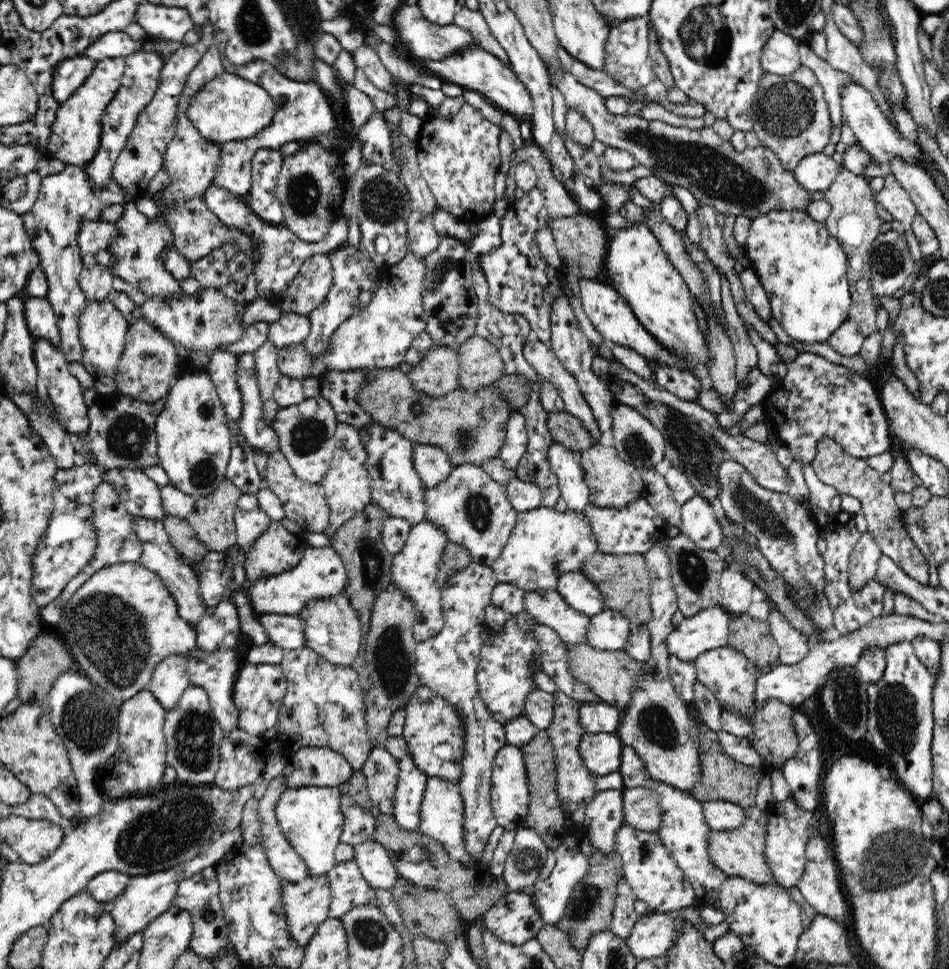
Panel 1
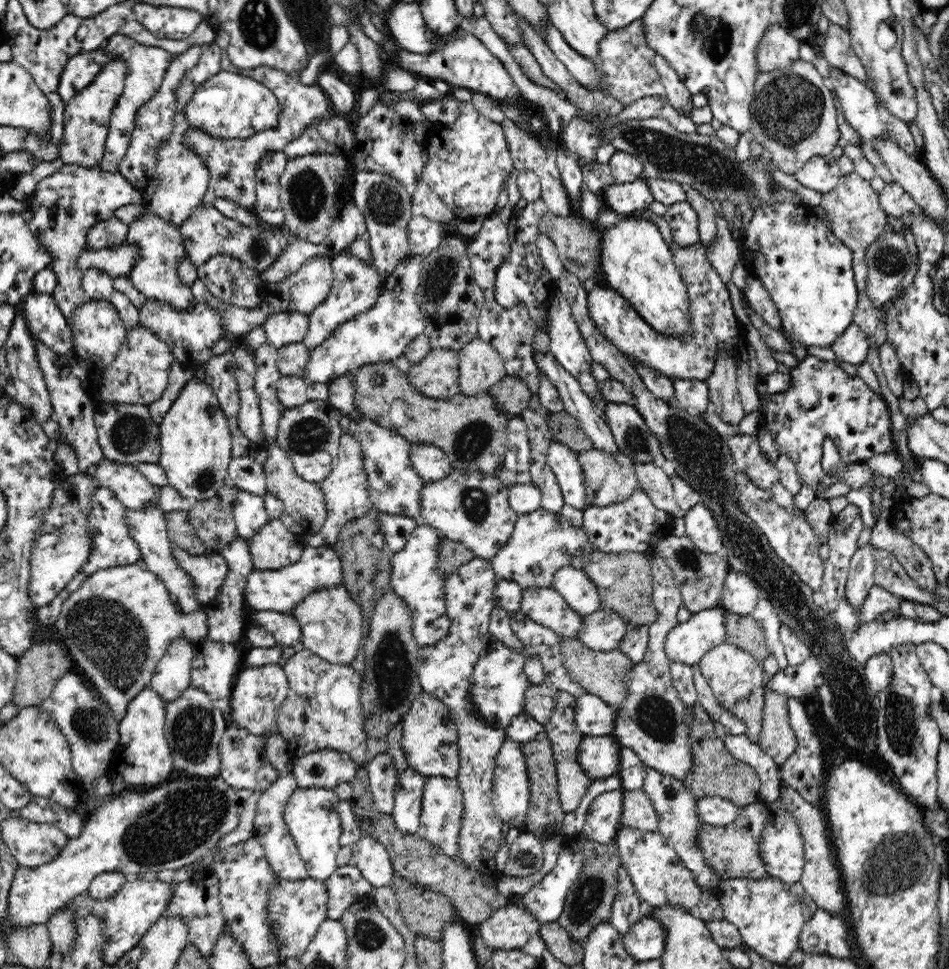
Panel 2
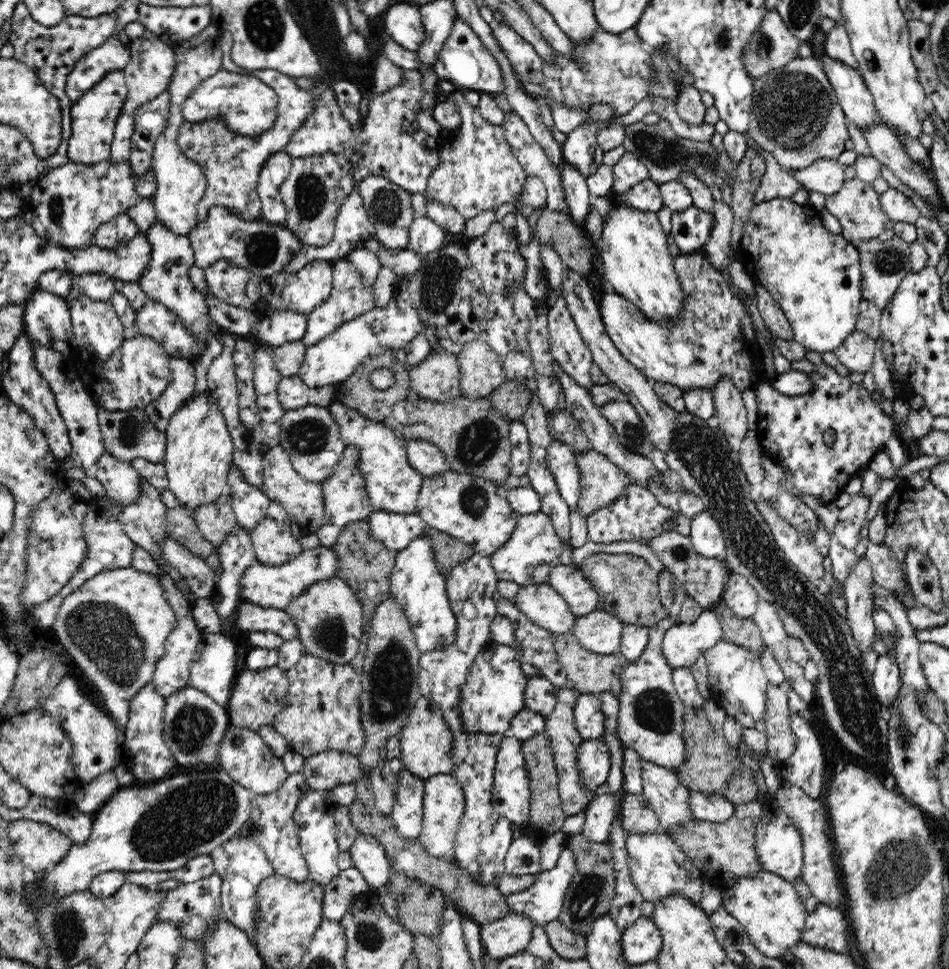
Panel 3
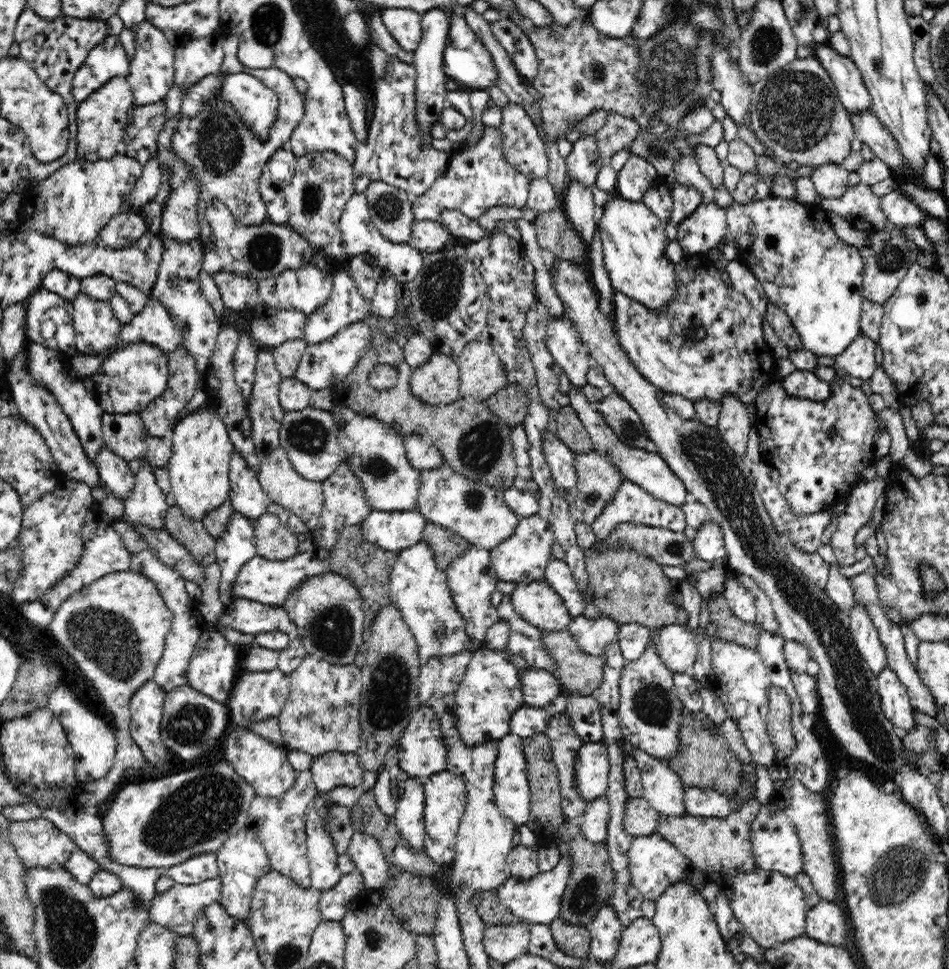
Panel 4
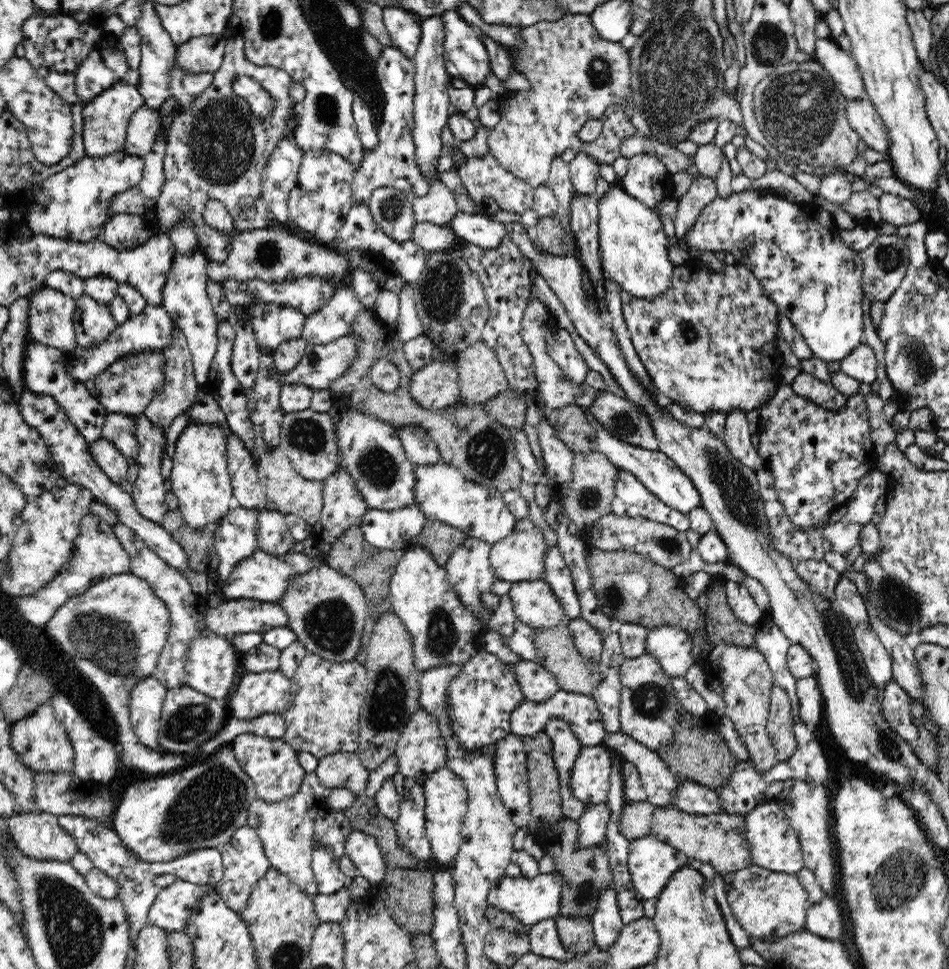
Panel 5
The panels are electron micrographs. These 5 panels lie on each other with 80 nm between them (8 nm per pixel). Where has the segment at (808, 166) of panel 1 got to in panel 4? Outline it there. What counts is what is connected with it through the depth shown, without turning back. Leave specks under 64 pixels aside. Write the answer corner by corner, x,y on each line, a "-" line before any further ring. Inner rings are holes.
834,162
814,168
808,177
813,182
818,196
824,199
838,198
848,186
848,172

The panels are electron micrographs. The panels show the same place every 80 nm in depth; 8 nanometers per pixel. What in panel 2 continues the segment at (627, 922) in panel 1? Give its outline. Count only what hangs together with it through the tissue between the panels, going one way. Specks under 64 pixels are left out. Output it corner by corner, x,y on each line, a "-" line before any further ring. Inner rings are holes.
623,867
618,870
617,882
617,893
613,900
609,924
618,933
625,935
644,915
639,908
641,898
634,889
629,873

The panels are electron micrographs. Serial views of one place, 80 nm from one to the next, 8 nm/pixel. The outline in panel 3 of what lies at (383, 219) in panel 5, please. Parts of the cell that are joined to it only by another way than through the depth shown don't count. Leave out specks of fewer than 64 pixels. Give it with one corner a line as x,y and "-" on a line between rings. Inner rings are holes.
377,175
366,176
360,182
355,182
355,188
362,199
362,206
366,210
368,218
372,221
374,235
376,235
380,247
384,247
388,251
408,249
408,234
413,222
414,209
411,205
414,198
412,194
390,180

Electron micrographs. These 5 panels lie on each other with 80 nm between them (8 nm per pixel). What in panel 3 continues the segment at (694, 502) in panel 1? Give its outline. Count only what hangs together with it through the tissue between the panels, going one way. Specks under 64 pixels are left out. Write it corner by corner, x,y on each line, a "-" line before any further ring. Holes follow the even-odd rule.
706,510
690,519
689,537
696,552
707,560
720,558
725,550
720,524

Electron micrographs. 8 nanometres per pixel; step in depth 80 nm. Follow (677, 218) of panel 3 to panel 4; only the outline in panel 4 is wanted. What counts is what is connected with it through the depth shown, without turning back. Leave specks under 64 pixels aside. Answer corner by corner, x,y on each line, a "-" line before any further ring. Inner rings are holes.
768,196
744,205
733,202
725,209
712,202
700,204
688,218
676,224
676,240
690,256
706,255
708,248
716,246
720,240
736,240
736,259
754,273
767,298
790,317
803,348
817,356
835,357
861,334
860,310
866,304
861,293
865,266
859,249
842,240
827,219
826,211
818,204
803,205
795,199

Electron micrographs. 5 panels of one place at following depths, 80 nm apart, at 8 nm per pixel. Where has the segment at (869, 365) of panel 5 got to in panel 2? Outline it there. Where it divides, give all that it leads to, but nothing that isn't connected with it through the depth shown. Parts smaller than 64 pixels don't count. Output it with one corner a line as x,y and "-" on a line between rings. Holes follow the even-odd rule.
852,322
848,328
840,334
829,348
834,352
839,362
847,362
851,365
857,365
866,362
868,354
868,344
870,339
864,334
860,327

